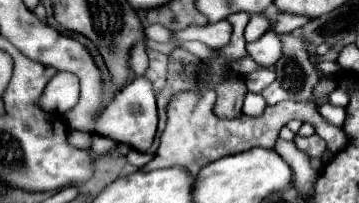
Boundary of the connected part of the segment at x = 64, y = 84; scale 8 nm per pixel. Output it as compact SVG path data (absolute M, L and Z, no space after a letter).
M57 72L45 86L39 98L39 108L45 112L65 114L71 106L75 106L77 98L79 98L79 78L75 78L75 74L69 72Z

